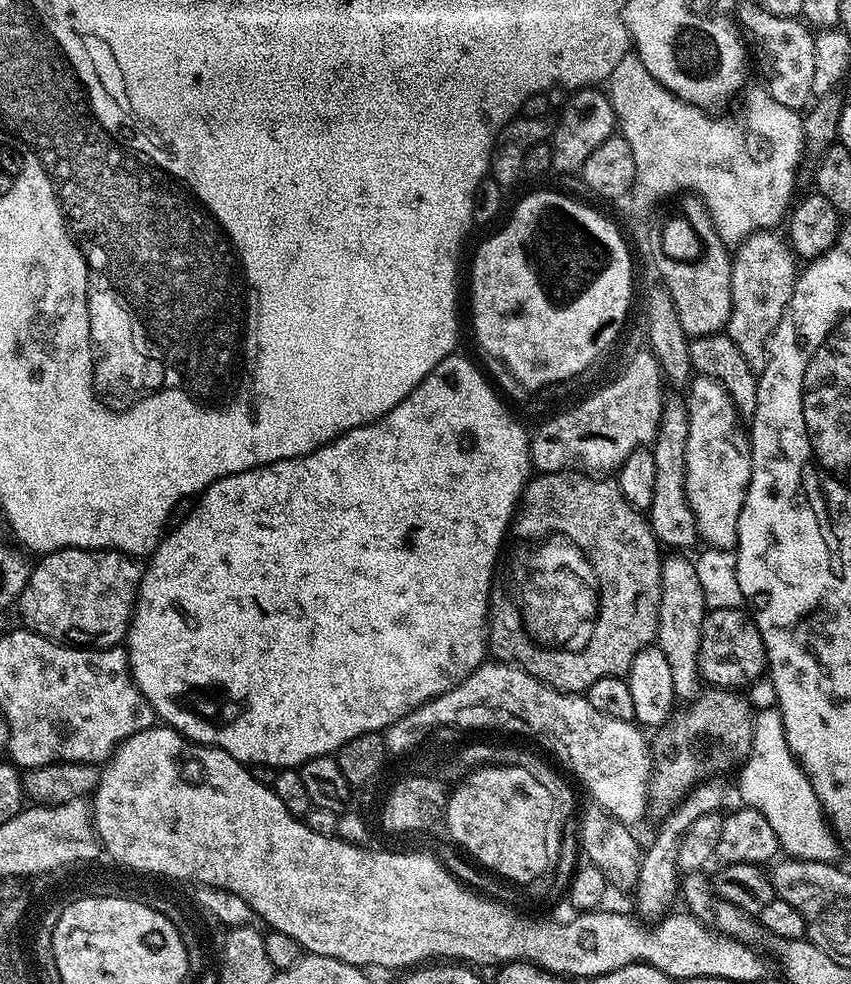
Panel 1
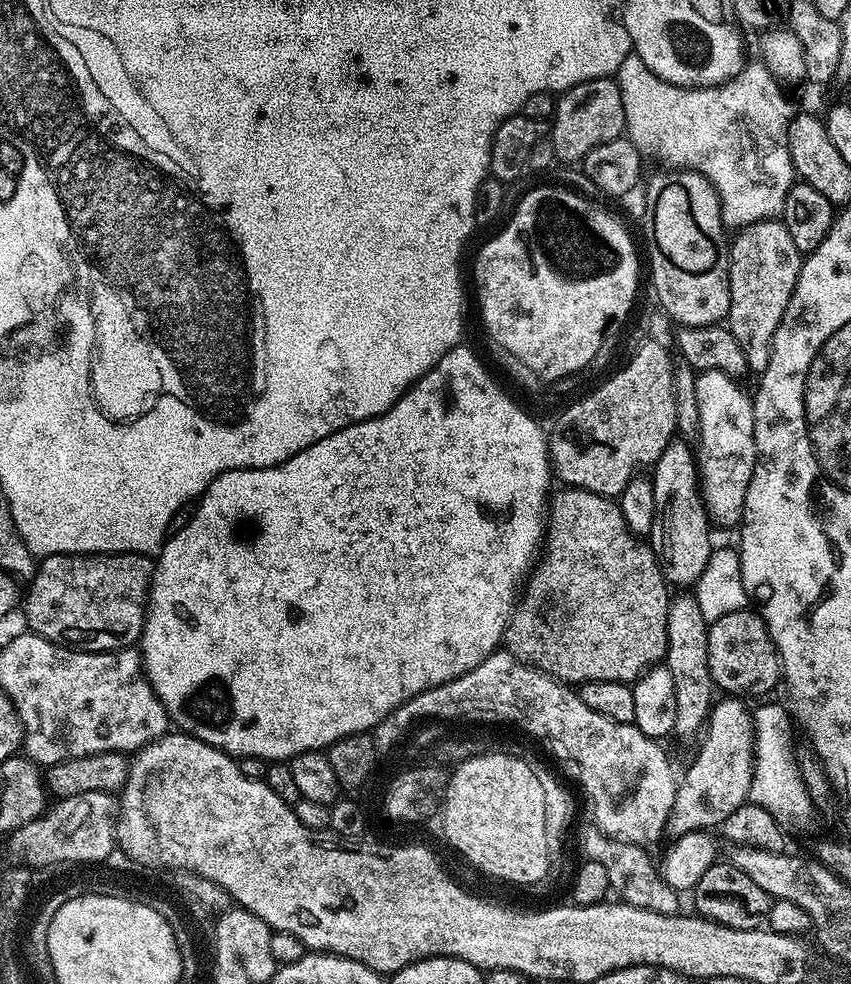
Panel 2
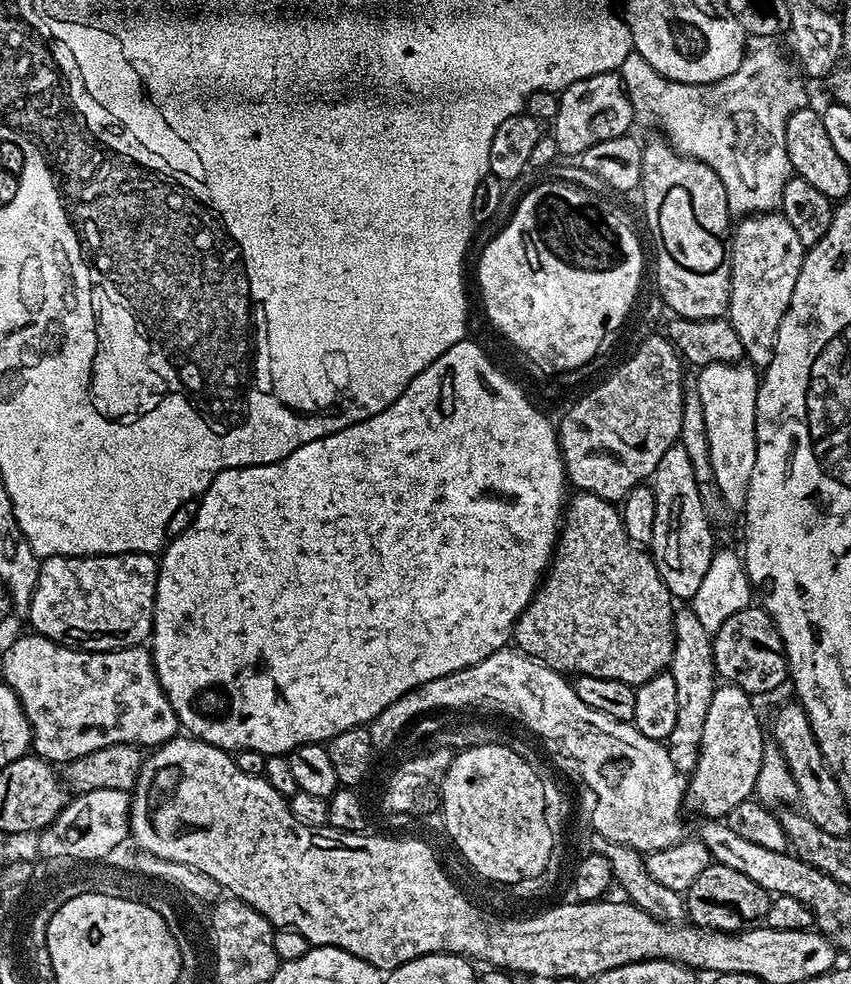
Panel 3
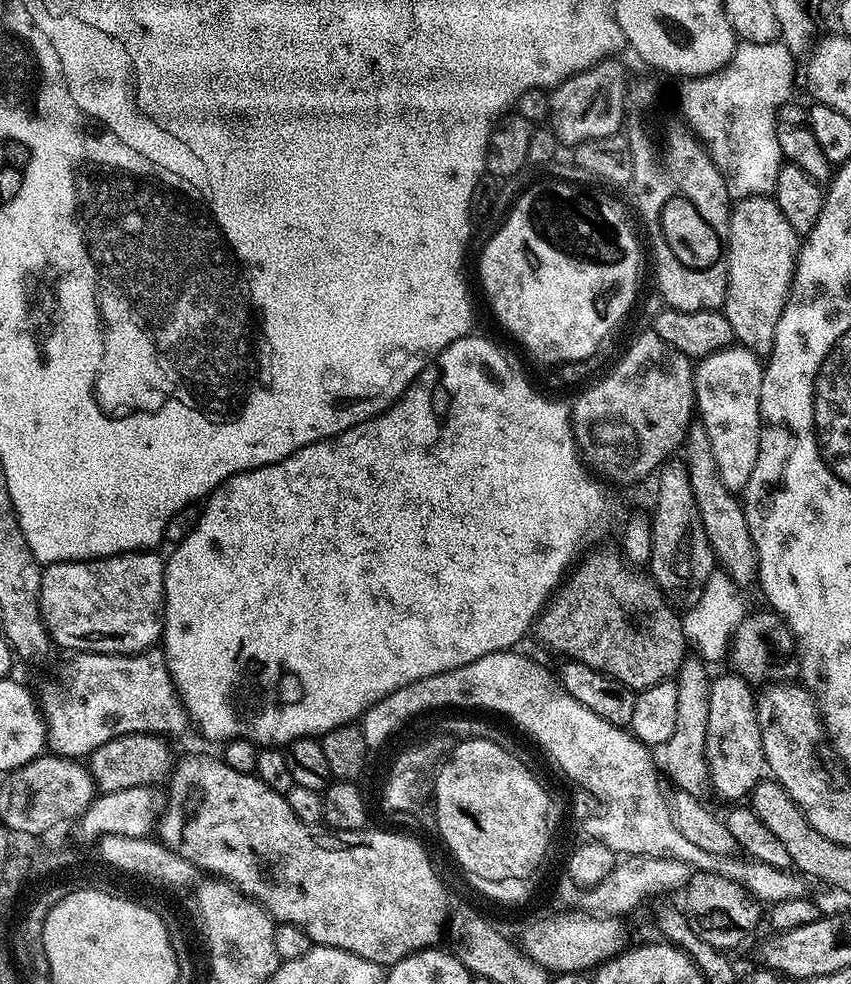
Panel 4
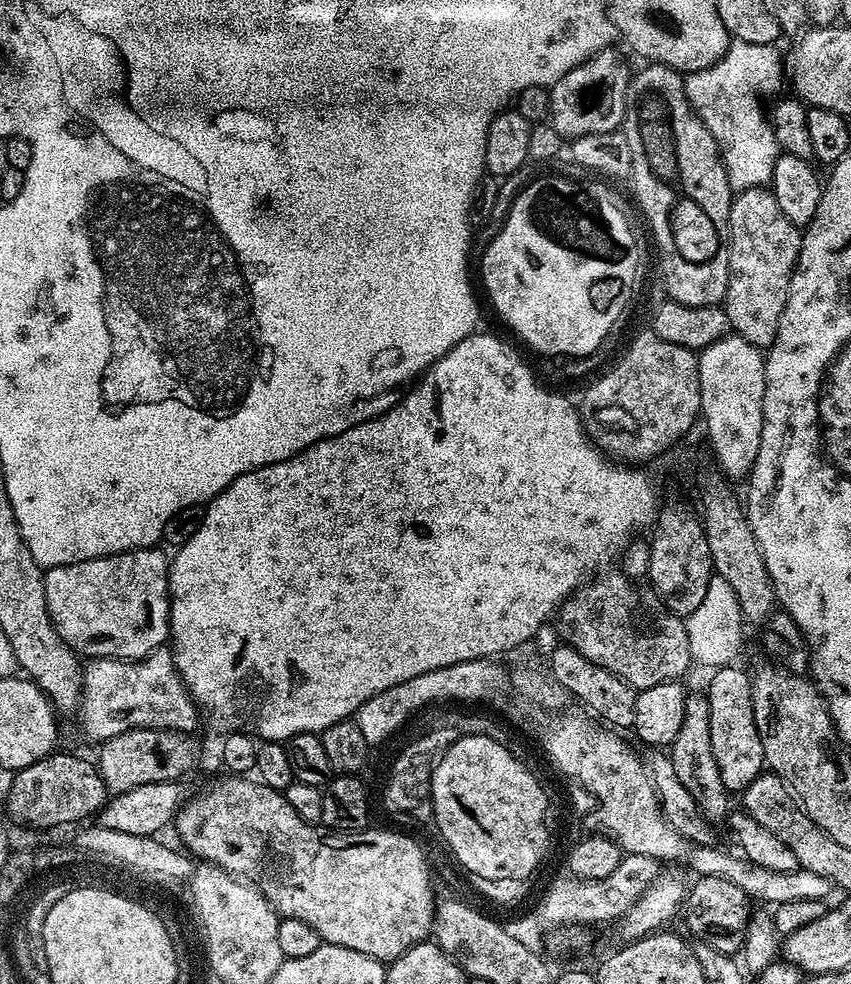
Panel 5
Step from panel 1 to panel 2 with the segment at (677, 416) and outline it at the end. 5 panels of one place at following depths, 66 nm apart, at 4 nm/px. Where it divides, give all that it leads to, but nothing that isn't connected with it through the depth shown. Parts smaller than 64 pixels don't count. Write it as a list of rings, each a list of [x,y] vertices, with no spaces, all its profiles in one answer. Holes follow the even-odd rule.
[[[673,438],[656,459],[650,477],[654,488],[654,518],[650,533],[652,550],[664,569],[664,578],[669,585],[695,585],[702,570],[706,570],[714,541],[708,533],[708,511],[704,509],[704,500],[700,497],[693,445],[687,439]]]

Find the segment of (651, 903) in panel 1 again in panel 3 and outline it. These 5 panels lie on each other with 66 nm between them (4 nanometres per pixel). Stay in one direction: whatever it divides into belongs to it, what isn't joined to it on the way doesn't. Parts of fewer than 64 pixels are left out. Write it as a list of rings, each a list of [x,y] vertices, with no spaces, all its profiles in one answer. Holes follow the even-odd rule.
[[[721,683],[710,702],[706,726],[702,726],[702,742],[696,769],[690,773],[684,789],[683,807],[697,812],[700,818],[727,818],[738,802],[749,799],[756,791],[758,772],[762,768],[766,732],[760,729],[760,720],[752,709],[753,697],[733,684]]]

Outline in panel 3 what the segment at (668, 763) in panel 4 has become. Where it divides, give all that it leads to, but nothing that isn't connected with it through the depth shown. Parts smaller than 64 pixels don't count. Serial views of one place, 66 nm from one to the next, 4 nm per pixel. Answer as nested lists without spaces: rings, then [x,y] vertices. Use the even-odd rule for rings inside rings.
[[[684,606],[681,608],[684,609],[679,609],[674,618],[674,634],[676,637],[674,638],[674,654],[670,665],[670,671],[674,678],[676,700],[678,701],[678,718],[674,721],[674,730],[670,730],[666,747],[670,754],[670,762],[674,764],[676,769],[682,774],[690,774],[696,769],[700,743],[702,742],[702,726],[706,726],[706,714],[710,710],[710,702],[714,698],[718,687],[718,677],[714,666],[712,636],[702,626],[702,622],[698,622],[698,614],[694,614],[691,607]]]

